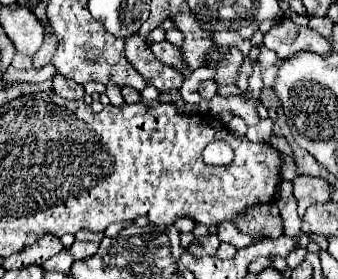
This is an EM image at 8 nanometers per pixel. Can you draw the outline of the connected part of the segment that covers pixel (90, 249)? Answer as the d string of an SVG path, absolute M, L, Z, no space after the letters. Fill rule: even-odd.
M75 241L75 243L72 246L66 249L68 249L74 262L76 262L79 260L85 260L94 255L99 249L99 246L100 244L96 242Z

